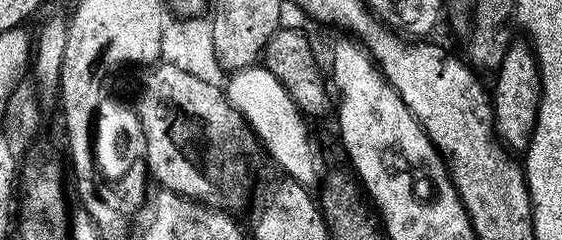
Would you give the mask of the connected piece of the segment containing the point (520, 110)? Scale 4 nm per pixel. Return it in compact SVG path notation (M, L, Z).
M515 38L511 42L493 79L494 134L502 140L503 147L511 152L525 152L534 136L538 110L542 104L542 74L538 71L538 59L534 56L534 48L525 38Z

